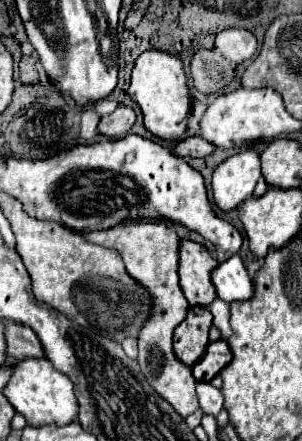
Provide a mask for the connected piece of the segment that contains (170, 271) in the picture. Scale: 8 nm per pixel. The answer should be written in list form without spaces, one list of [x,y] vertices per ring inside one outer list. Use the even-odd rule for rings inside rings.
[[[125,222],[101,232],[85,234],[85,238],[93,244],[119,250],[123,254],[127,272],[151,292],[155,308],[149,322],[141,328],[137,362],[143,370],[143,376],[153,386],[153,390],[159,396],[163,396],[175,408],[175,412],[181,414],[181,418],[187,418],[199,408],[199,400],[195,394],[195,380],[191,374],[191,366],[179,362],[171,348],[173,330],[179,326],[179,322],[183,322],[189,310],[189,302],[179,288],[179,276],[177,276],[179,236],[159,222]]]

